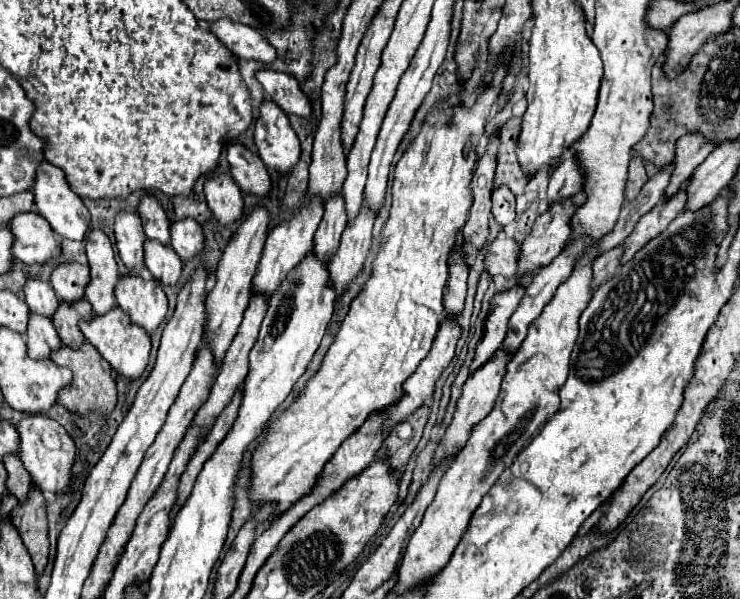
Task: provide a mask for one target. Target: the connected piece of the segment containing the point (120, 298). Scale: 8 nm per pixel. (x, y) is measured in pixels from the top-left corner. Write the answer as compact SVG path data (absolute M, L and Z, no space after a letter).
M125 275L115 287L115 297L129 319L147 333L153 333L165 321L169 311L167 297L155 279L145 281L135 275Z

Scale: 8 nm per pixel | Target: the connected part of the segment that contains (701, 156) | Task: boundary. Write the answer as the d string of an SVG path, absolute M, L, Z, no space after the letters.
M687 133L677 141L677 153L675 153L675 171L669 181L669 187L665 189L665 197L673 195L679 191L679 187L693 175L697 165L705 161L705 157L711 153L715 143L711 139L701 137L701 133Z

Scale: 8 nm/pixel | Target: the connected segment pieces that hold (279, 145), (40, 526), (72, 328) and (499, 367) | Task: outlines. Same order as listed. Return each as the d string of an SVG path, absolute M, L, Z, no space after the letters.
M269 101L261 105L261 115L255 121L255 145L257 145L259 157L265 161L265 165L279 173L289 173L301 159L301 145L289 123L289 117L281 109L277 109L277 105L273 105Z
M33 489L29 493L29 499L17 509L13 509L13 525L17 527L23 545L27 547L33 565L35 575L39 577L47 565L49 555L49 539L47 539L47 515L45 515L45 499L39 489Z
M81 299L73 305L61 301L57 313L53 315L53 323L57 333L61 335L63 345L71 349L79 349L85 343L85 337L79 329L79 321L91 321L93 319L93 309L87 299Z
M501 347L501 349L497 349L497 353L495 353L481 369L477 369L477 371L467 379L467 383L463 385L463 393L461 393L461 397L459 397L459 401L457 401L455 417L453 417L453 421L451 421L451 425L449 425L445 437L441 439L441 443L439 443L437 451L435 451L433 465L441 463L447 455L451 455L451 453L455 453L457 449L461 449L461 447L467 443L473 425L477 425L477 423L493 409L493 401L495 401L497 395L499 395L501 379L503 379L503 375L505 375L505 369L507 369L507 363L509 363L511 357L513 357L513 355Z

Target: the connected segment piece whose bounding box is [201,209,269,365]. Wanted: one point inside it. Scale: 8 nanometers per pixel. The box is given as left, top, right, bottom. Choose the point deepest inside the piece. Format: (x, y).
(226, 304)

